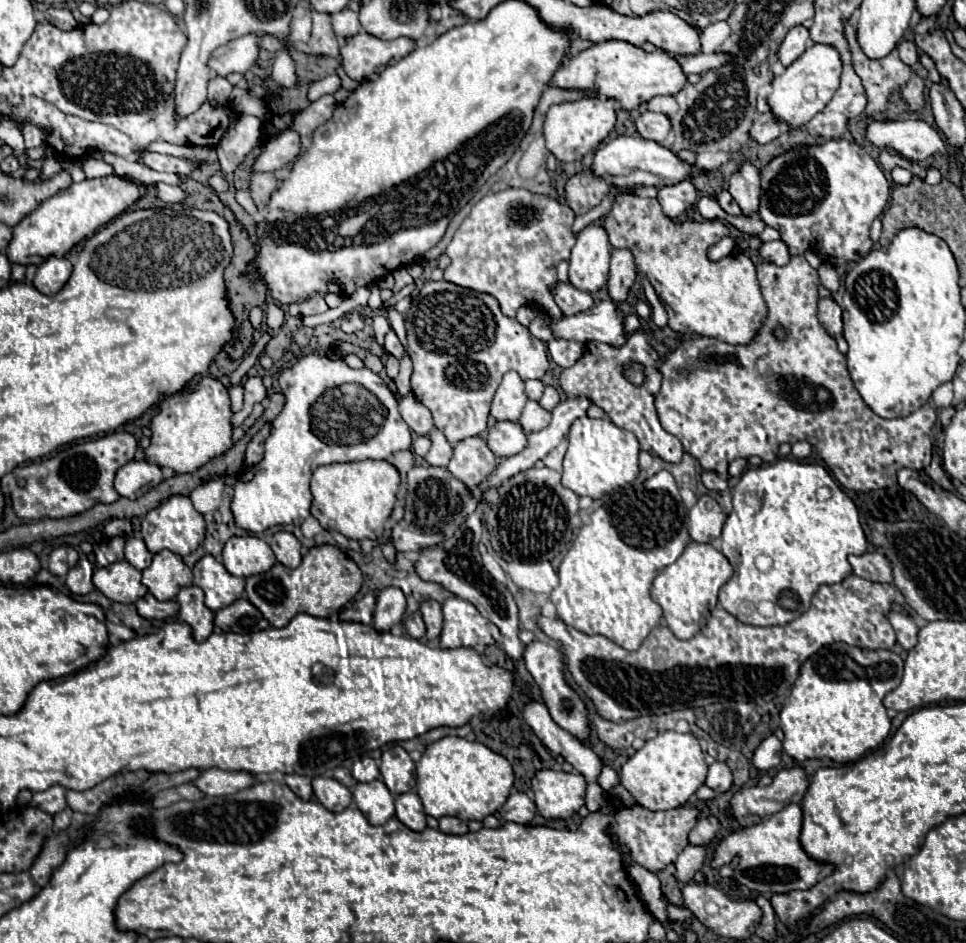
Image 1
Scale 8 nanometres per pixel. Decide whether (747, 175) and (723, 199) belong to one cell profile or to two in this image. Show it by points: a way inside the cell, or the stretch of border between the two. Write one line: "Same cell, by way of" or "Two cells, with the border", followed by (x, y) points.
Two cells, with the border (727, 189), (730, 191), (732, 198), (734, 198), (734, 200), (740, 205), (740, 208), (743, 210), (743, 215)

